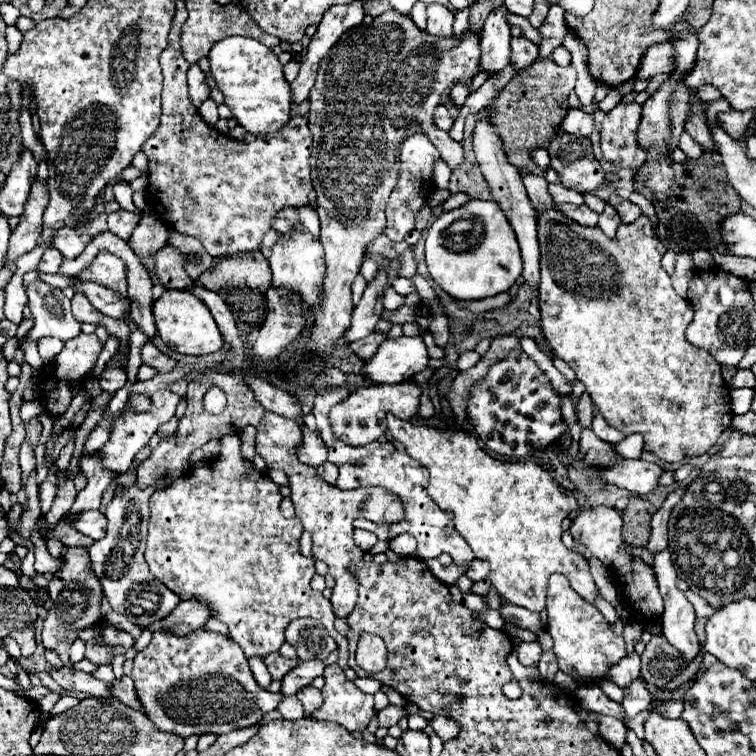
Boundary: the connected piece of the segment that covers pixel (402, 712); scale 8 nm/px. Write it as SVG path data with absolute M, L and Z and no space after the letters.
M388 705L384 707L382 711L378 711L378 721L380 721L380 727L392 727L392 725L398 725L398 721L402 717L408 717L408 711L404 705Z

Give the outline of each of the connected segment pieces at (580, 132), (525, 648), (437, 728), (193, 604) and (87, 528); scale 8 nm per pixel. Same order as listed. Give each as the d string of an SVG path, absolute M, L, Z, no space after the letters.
M568 109L568 115L564 117L560 129L564 133L570 133L570 135L590 137L594 131L594 121L592 121L592 115L584 113L580 109Z
M538 641L534 643L520 643L516 647L516 653L518 653L518 661L526 667L534 667L538 665L538 659L540 659L540 653L542 653L542 647Z
M435 715L429 722L435 733L446 742L458 735L460 727L454 720L445 715Z
M188 599L188 601L182 601L164 621L150 625L150 631L158 631L166 627L176 635L186 635L194 629L200 629L210 617L212 617L212 609L206 605L206 601Z
M82 511L72 527L92 539L102 539L106 533L106 517L102 511Z

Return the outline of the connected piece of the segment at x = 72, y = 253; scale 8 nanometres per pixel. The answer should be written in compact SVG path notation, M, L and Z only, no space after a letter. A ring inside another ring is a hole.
M62 227L62 229L58 229L58 231L54 231L54 235L52 235L52 245L64 255L64 257L68 257L68 259L74 259L74 257L78 257L82 251L84 251L84 241L82 241L82 237L76 233L76 229L74 227Z

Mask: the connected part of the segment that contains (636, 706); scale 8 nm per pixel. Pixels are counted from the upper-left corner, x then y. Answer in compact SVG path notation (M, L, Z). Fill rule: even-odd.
M636 679L632 681L626 689L624 689L624 701L622 701L622 707L626 711L626 715L632 719L634 715L638 715L640 711L646 711L650 709L650 691L646 689L644 681L642 679Z

